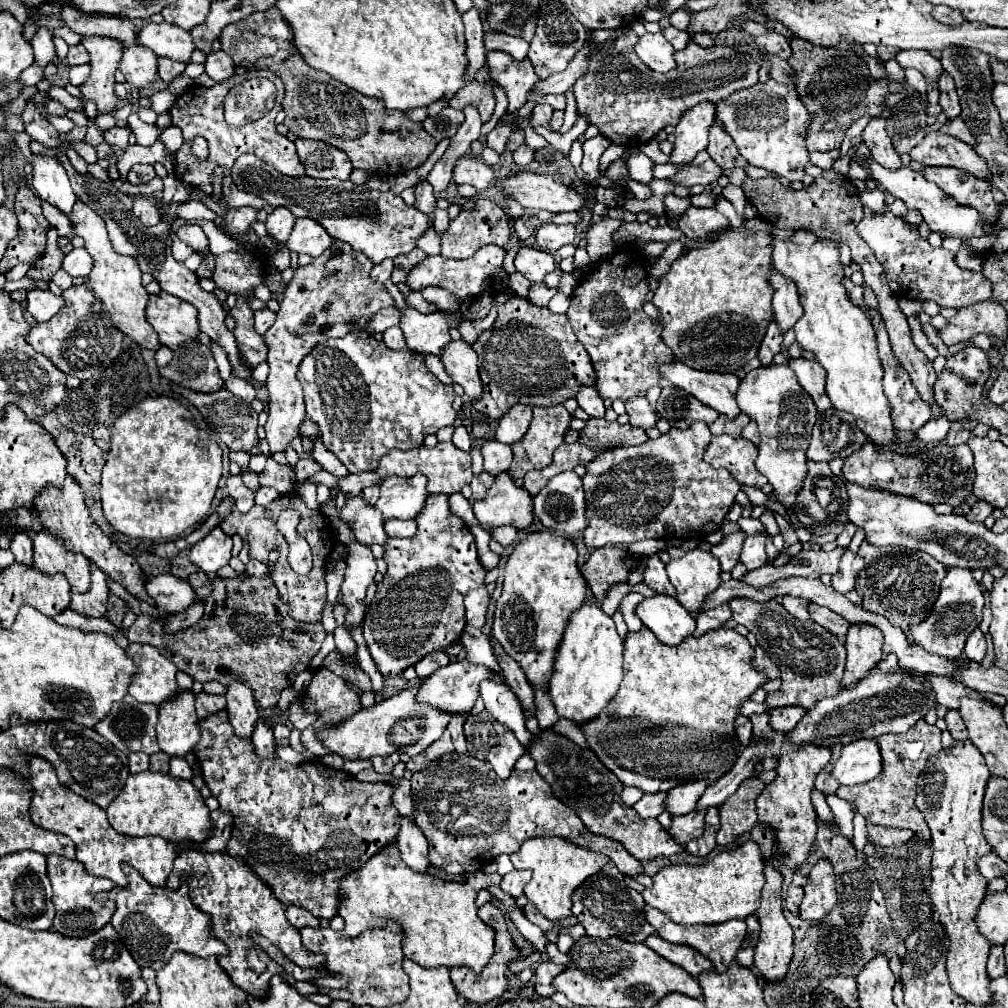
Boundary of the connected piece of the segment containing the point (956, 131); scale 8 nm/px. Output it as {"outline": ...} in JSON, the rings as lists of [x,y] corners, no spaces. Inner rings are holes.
{"outline":[[[958,117],[958,119],[952,119],[952,121],[948,121],[946,123],[948,127],[950,127],[950,135],[954,135],[956,139],[962,139],[964,143],[968,143],[968,145],[972,145],[974,147],[974,133],[966,127],[966,123]]]}

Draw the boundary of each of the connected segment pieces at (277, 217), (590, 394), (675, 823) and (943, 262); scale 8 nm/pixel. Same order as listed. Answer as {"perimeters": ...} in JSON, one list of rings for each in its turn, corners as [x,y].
{"perimeters":[[[[276,207],[266,221],[266,229],[270,233],[270,237],[274,237],[276,241],[286,241],[286,237],[290,235],[292,227],[294,227],[296,217],[290,213],[290,209],[286,207]]],[[[582,387],[576,395],[580,407],[590,415],[590,417],[596,417],[596,419],[602,419],[606,409],[604,409],[604,403],[602,399],[598,397],[598,391],[592,389],[592,387]]],[[[698,809],[698,811],[692,811],[688,815],[674,817],[668,833],[680,845],[686,845],[690,839],[698,839],[704,833],[704,817],[706,817],[706,809]]],[[[890,211],[882,215],[868,213],[858,223],[858,235],[870,245],[876,259],[884,267],[884,275],[896,297],[908,297],[918,301],[930,299],[936,301],[940,307],[952,309],[962,309],[992,297],[992,285],[990,281],[986,281],[986,277],[982,277],[982,273],[960,269],[950,251],[942,247],[932,247],[926,239],[918,235],[918,229],[914,225],[906,225]]]]}

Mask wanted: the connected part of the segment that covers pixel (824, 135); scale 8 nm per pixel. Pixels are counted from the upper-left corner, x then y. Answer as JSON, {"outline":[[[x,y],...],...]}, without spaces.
{"outline":[[[792,39],[792,57],[788,59],[796,75],[796,91],[800,101],[810,113],[810,131],[808,131],[808,151],[828,151],[840,147],[840,141],[846,129],[860,117],[870,115],[878,117],[890,95],[888,81],[870,77],[866,63],[860,61],[856,53],[836,49],[836,47],[818,47],[802,39]]]}

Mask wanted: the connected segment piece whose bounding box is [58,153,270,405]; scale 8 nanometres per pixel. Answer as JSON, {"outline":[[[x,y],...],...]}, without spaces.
{"outline":[[[64,153],[58,155],[58,161],[60,161],[62,167],[66,169],[66,173],[68,173],[68,177],[70,177],[70,183],[72,183],[72,189],[74,189],[74,193],[78,195],[78,199],[84,201],[86,205],[90,205],[90,207],[104,219],[114,249],[118,249],[118,253],[122,253],[122,255],[134,257],[134,259],[138,261],[140,271],[154,275],[154,279],[158,281],[158,285],[162,287],[162,291],[166,291],[166,293],[170,293],[170,295],[176,295],[176,297],[184,299],[184,301],[196,305],[196,309],[198,309],[198,313],[200,313],[200,317],[198,317],[200,329],[202,329],[212,341],[218,341],[218,343],[224,347],[224,351],[226,351],[226,355],[228,355],[228,361],[230,361],[230,367],[232,367],[232,373],[238,375],[238,377],[242,377],[242,379],[246,379],[246,381],[250,381],[250,383],[256,387],[258,399],[268,405],[270,399],[268,399],[268,393],[266,393],[266,385],[260,385],[260,383],[254,381],[252,369],[246,365],[246,361],[242,361],[242,355],[238,353],[238,345],[236,345],[234,333],[228,331],[226,325],[224,325],[224,319],[226,319],[224,307],[218,303],[218,299],[214,297],[214,293],[206,293],[206,291],[200,289],[196,273],[192,273],[190,269],[186,269],[182,263],[178,263],[178,261],[172,257],[172,251],[170,251],[170,249],[172,249],[170,225],[164,223],[164,231],[160,231],[160,233],[158,233],[158,231],[148,231],[148,227],[142,225],[142,223],[134,217],[132,199],[130,199],[126,193],[122,193],[110,179],[108,179],[108,181],[100,181],[100,179],[96,179],[96,177],[92,177],[92,175],[82,177],[82,175],[70,165],[70,161],[68,161],[68,157],[66,157]]]}

